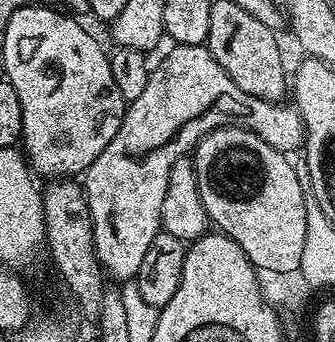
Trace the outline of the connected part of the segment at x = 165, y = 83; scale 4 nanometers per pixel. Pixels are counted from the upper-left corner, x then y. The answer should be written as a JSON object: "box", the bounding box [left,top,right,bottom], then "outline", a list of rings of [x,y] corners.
{"box":[81,45,305,281],"outline":[[[175,45],[170,49],[172,51],[169,52],[159,64],[154,64],[154,66],[151,67],[151,76],[149,77],[148,83],[145,85],[145,90],[137,96],[137,101],[126,104],[123,112],[123,124],[117,129],[113,141],[109,141],[109,145],[105,145],[105,149],[101,149],[101,153],[95,158],[93,165],[87,167],[81,179],[81,186],[86,192],[87,213],[91,215],[95,256],[99,260],[102,270],[106,272],[110,278],[112,275],[115,279],[127,279],[123,281],[134,280],[135,274],[141,269],[141,261],[145,261],[145,253],[149,253],[149,245],[153,245],[153,237],[157,237],[157,233],[163,226],[163,222],[161,221],[161,205],[165,205],[165,189],[169,185],[169,173],[173,169],[173,165],[177,165],[179,159],[190,156],[192,152],[194,152],[196,145],[198,145],[210,131],[216,131],[218,127],[243,127],[246,131],[257,133],[257,137],[261,137],[261,141],[265,141],[265,145],[273,145],[273,149],[284,153],[298,152],[305,143],[303,119],[299,115],[298,109],[290,102],[280,101],[277,103],[270,103],[269,101],[258,99],[249,93],[245,93],[245,89],[240,89],[240,87],[230,79],[229,73],[225,73],[225,69],[221,69],[221,65],[217,65],[213,53],[206,45],[202,47],[198,47],[197,45]]]}

